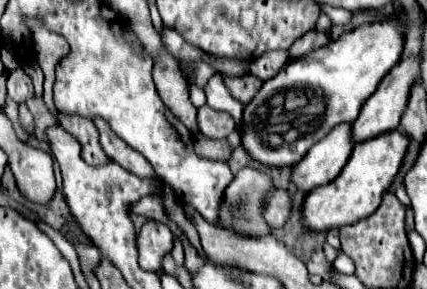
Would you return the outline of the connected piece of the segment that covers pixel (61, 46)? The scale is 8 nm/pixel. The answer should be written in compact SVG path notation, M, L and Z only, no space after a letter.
M25 19L25 23L33 33L35 59L45 73L45 95L43 95L43 99L45 99L45 105L49 107L49 111L55 113L55 105L53 105L53 97L51 97L53 83L55 83L55 63L63 55L69 53L69 45L61 35L49 31L39 19Z

